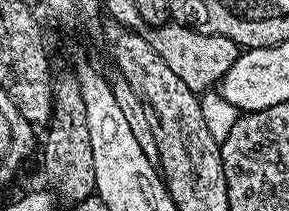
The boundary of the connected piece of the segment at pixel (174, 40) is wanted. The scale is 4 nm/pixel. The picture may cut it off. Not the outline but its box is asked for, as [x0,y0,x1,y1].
[148,22,242,94]

